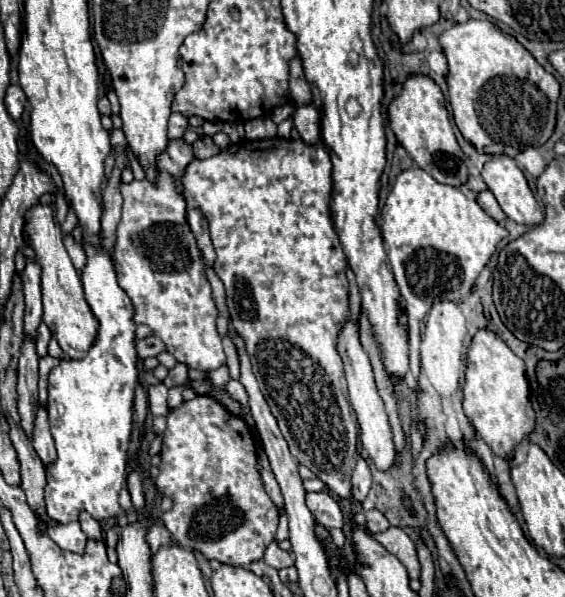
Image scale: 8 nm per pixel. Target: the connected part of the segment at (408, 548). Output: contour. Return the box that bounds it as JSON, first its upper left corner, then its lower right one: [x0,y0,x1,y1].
[371,527,421,579]

